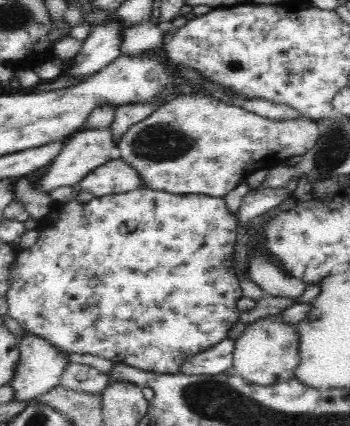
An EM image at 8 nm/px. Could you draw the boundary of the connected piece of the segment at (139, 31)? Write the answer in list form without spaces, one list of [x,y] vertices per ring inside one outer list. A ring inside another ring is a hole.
[[[133,24],[122,33],[121,54],[151,55],[161,47],[163,32],[157,24]]]

